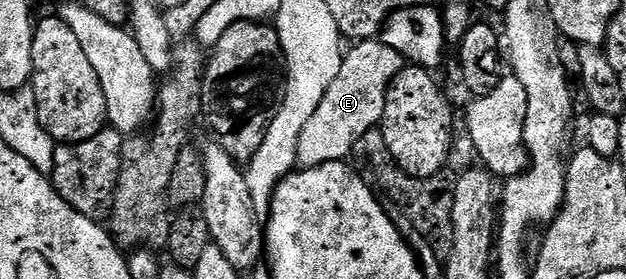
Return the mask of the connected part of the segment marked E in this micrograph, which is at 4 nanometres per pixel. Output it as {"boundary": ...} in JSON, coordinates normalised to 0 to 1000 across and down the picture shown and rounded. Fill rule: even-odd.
{"boundary":[[[575,143],[567,154],[562,183],[554,183],[546,215],[546,244],[540,244],[540,272],[534,272],[534,301],[521,315],[521,344],[514,344],[514,373],[508,373],[502,416],[482,466],[482,487],[473,534],[473,577],[481,599],[513,595],[522,581],[548,581],[562,534],[580,513],[585,473],[602,462],[613,427],[617,344],[626,290],[645,254],[649,215],[629,172],[617,172],[605,143]]]}

